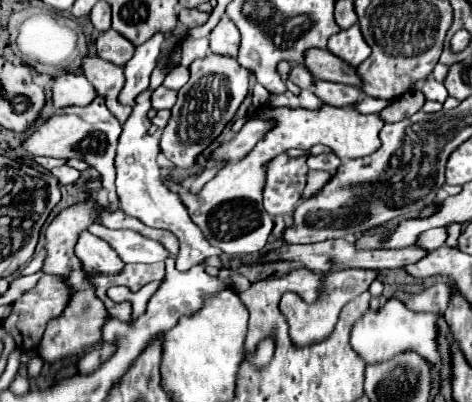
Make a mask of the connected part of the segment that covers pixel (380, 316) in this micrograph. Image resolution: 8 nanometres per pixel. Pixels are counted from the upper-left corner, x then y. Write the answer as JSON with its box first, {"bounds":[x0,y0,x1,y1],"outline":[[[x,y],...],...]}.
{"bounds":[351,299,439,363],"outline":[[[389,299],[379,311],[367,311],[351,331],[351,347],[367,361],[367,363],[381,363],[397,353],[403,351],[415,351],[421,357],[429,359],[431,363],[437,363],[439,353],[435,345],[435,335],[437,335],[437,317],[431,313],[413,313],[407,309],[399,299]]]}

